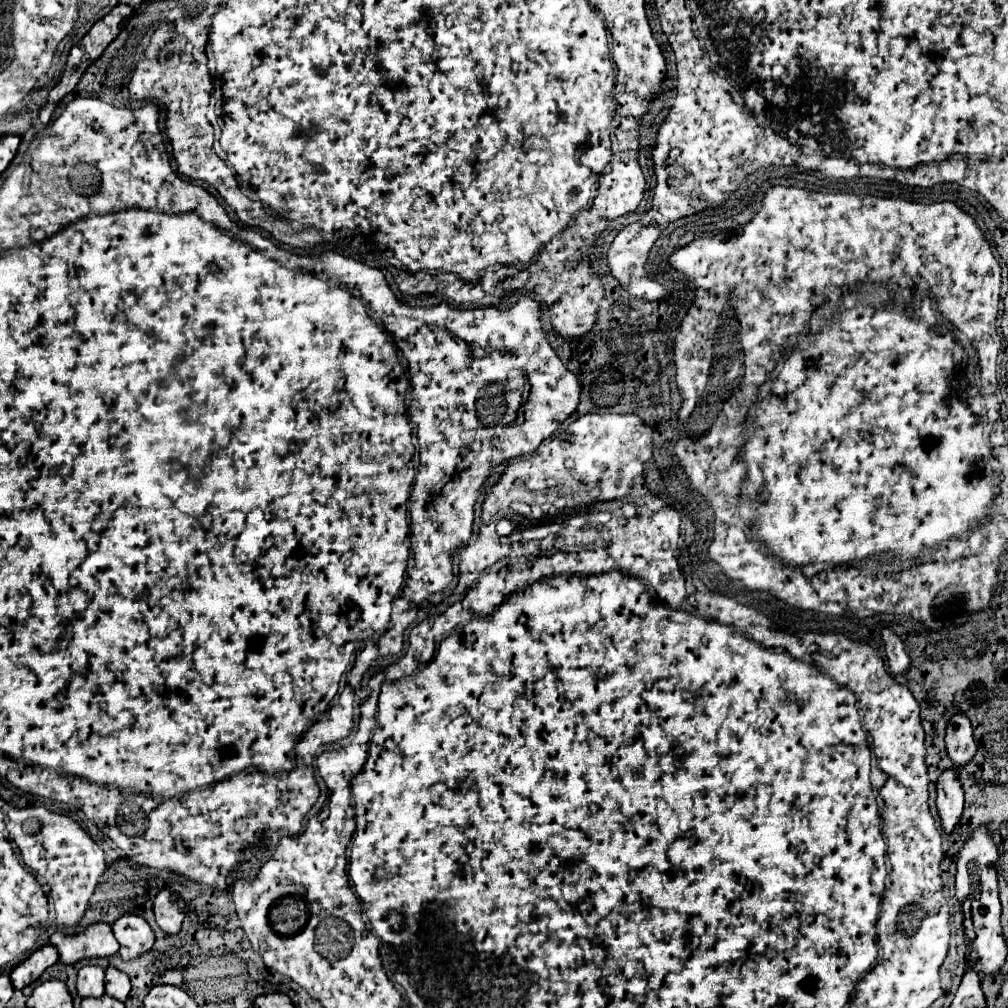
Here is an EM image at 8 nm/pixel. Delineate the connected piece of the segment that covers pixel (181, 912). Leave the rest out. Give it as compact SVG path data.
M169 890L159 892L155 898L153 912L157 918L157 926L165 934L177 934L181 930L181 922L185 918L185 904L183 904L181 896L177 896Z

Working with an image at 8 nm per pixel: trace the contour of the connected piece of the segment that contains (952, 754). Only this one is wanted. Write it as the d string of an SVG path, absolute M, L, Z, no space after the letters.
M955 714L947 726L947 734L945 734L945 746L947 746L947 754L953 760L953 764L957 768L967 766L973 756L975 756L975 740L973 740L973 730L971 724L965 716Z

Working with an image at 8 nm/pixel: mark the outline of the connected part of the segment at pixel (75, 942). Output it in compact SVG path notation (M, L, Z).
M93 924L75 936L53 934L49 944L57 948L59 962L63 964L75 964L87 958L109 958L119 948L109 924Z

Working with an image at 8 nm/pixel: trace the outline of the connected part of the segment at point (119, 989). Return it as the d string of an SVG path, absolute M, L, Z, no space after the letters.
M109 966L107 972L105 972L105 994L119 1000L119 1002L125 1002L129 990L131 990L129 976L115 970L113 966Z

